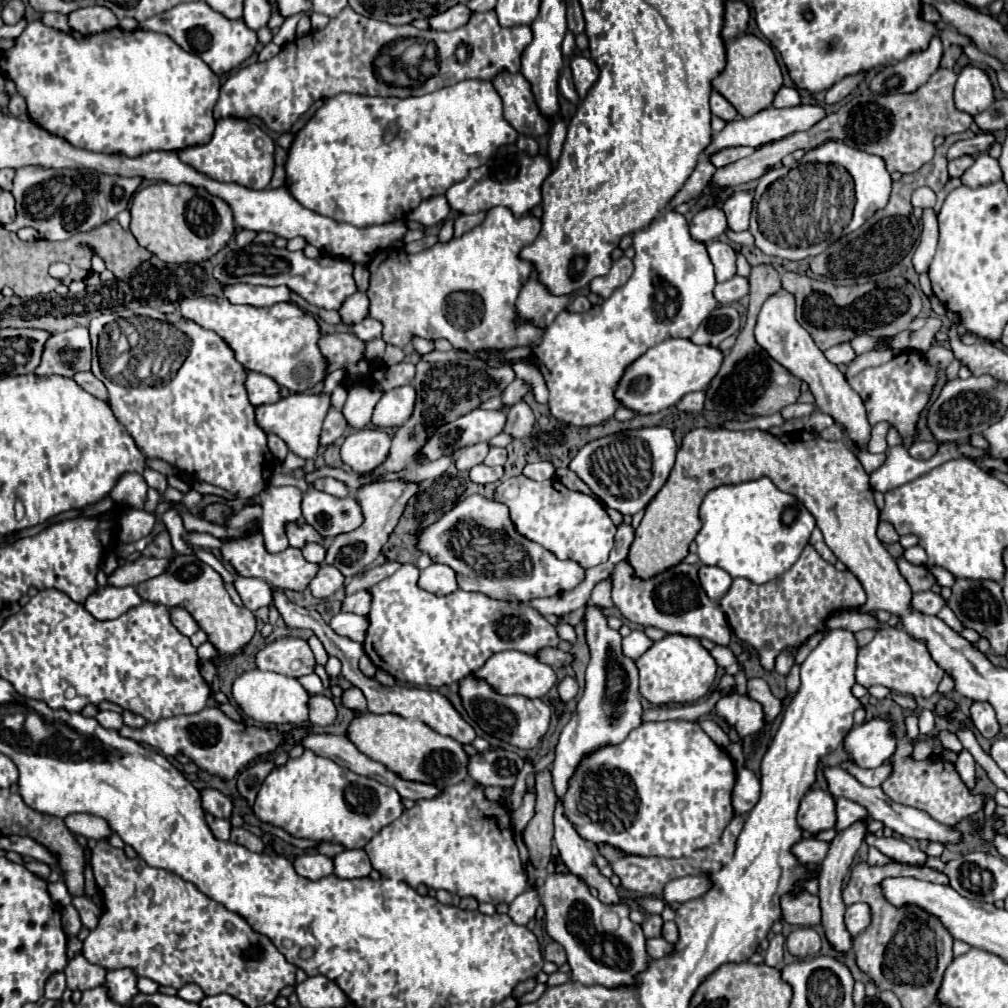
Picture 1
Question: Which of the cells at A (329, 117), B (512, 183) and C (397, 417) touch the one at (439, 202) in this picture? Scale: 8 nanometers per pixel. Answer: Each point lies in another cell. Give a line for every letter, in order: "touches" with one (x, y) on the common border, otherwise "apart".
A: touches (423, 201)
B: touches (447, 202)
C: apart

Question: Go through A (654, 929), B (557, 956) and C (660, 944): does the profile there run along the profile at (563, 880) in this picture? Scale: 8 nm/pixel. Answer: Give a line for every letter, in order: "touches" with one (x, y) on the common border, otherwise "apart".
A: touches (643, 932)
B: touches (563, 949)
C: touches (646, 949)

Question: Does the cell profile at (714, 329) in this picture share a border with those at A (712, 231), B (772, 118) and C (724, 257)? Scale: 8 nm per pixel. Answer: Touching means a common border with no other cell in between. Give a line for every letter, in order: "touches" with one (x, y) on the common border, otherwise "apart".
A: apart
B: apart
C: apart

